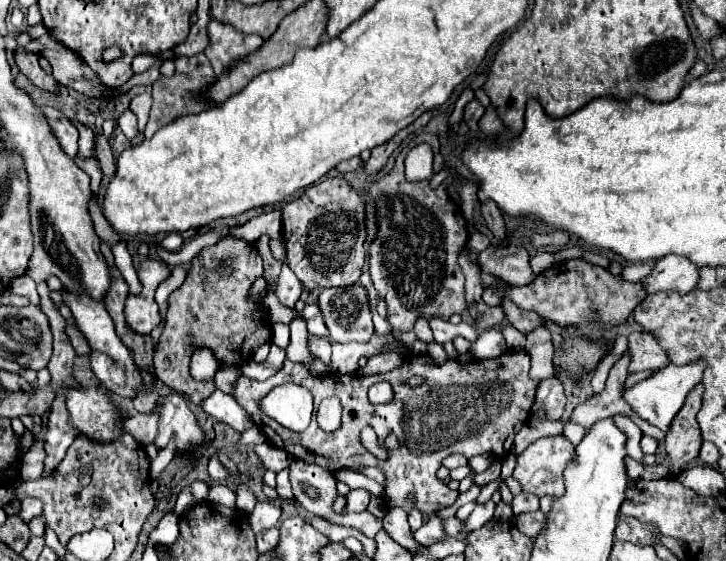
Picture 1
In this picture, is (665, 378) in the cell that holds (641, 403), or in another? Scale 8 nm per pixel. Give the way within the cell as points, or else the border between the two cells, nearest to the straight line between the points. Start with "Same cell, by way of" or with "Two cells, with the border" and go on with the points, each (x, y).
Same cell, by way of (642, 397)

